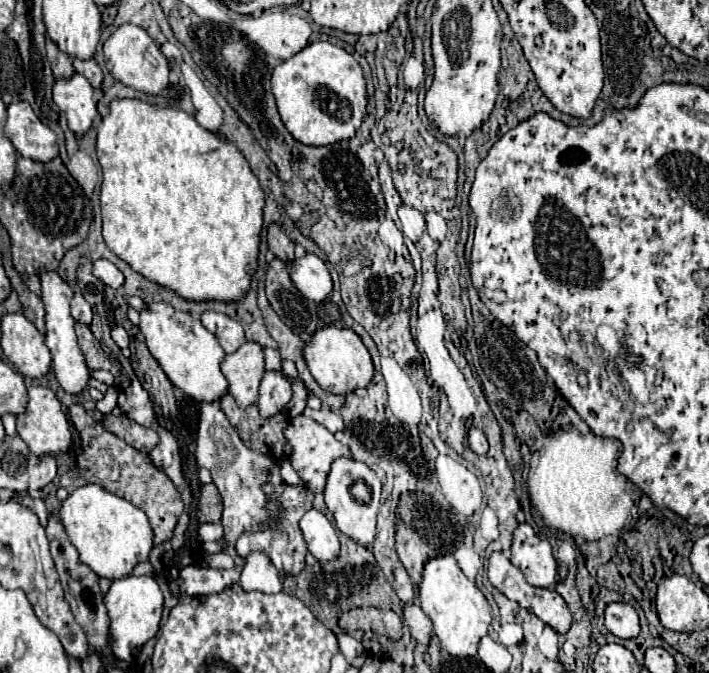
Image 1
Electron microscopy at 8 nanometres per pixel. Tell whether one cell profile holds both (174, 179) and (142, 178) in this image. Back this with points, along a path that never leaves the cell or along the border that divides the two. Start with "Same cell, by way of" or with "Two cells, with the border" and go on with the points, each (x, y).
Same cell, by way of (155, 166)

